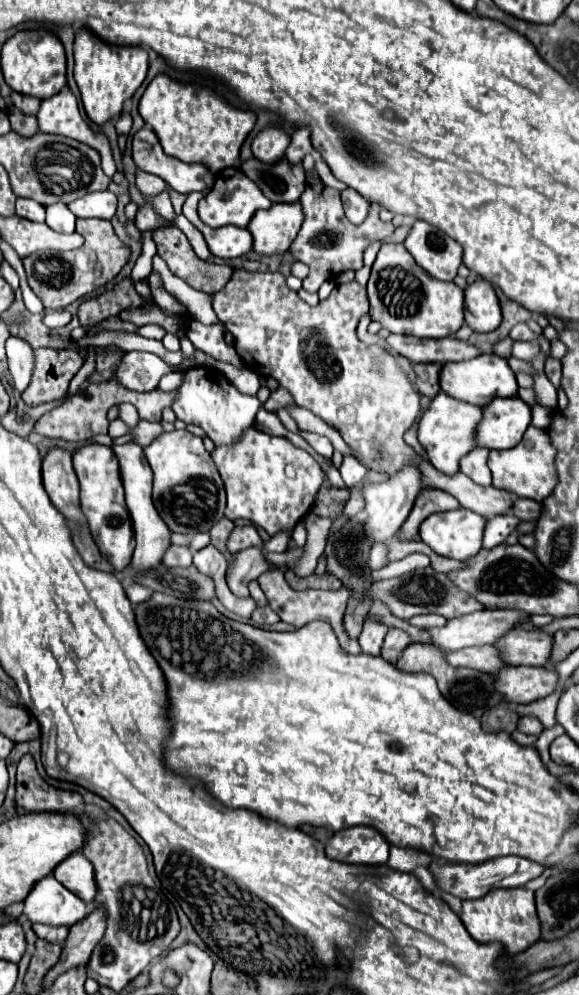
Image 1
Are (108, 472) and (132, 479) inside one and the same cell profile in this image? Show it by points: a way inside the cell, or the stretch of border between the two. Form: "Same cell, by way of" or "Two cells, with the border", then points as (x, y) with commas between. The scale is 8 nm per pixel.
Two cells, with the border (112, 448), (119, 463), (119, 472), (121, 482), (124, 488), (125, 502), (133, 525), (134, 543), (136, 543), (136, 546), (134, 549), (132, 559)

